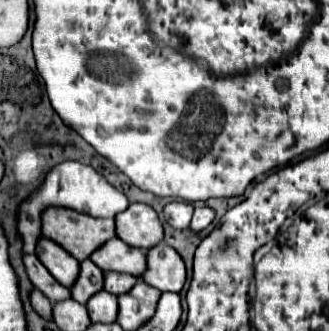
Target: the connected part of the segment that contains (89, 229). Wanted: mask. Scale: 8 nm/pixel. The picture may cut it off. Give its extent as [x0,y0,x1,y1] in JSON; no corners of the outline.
[41,207,115,261]

